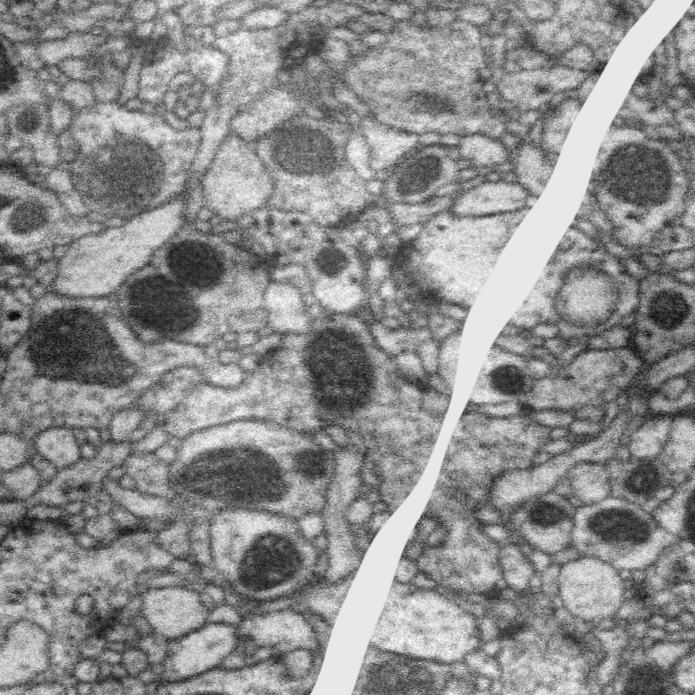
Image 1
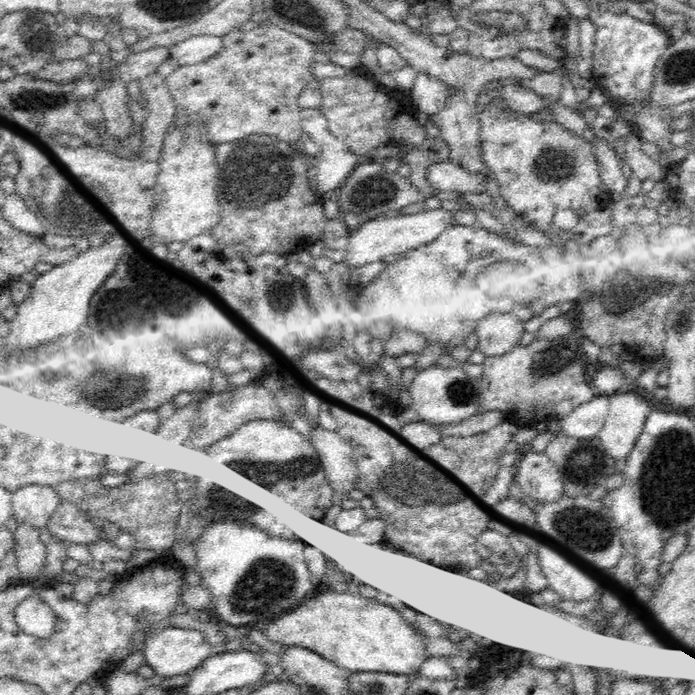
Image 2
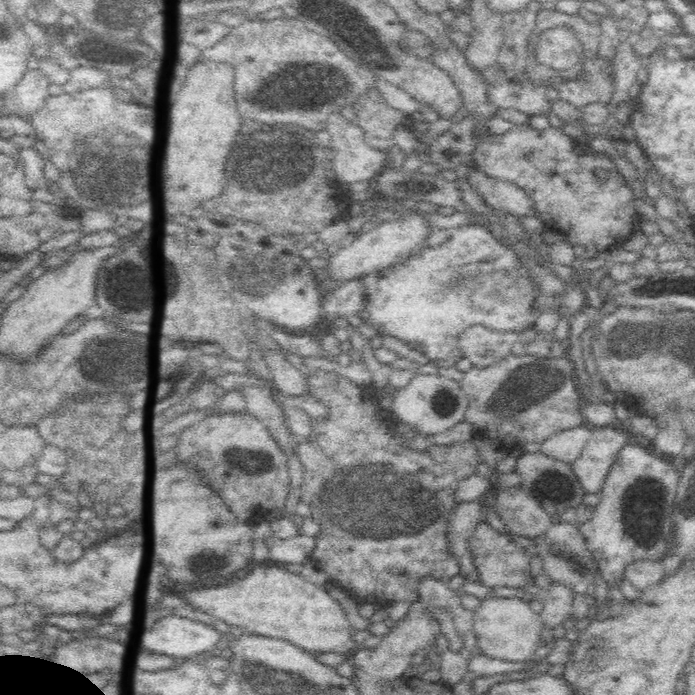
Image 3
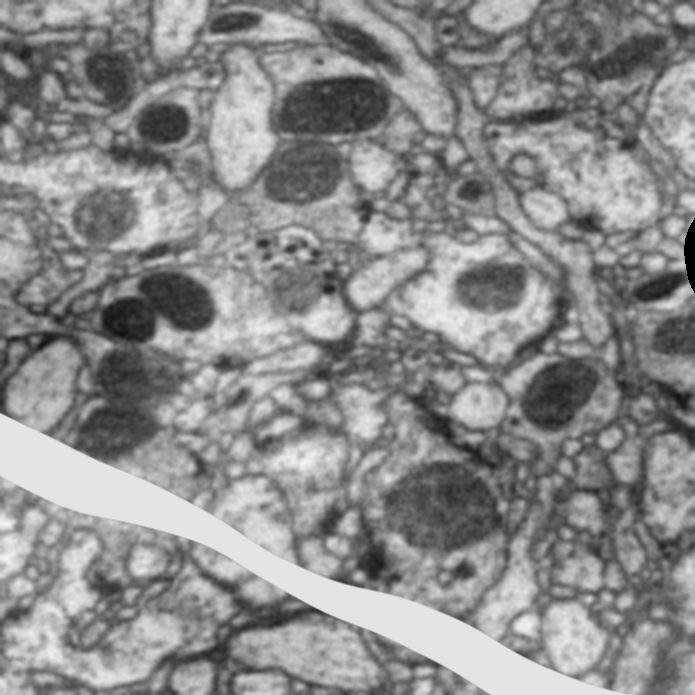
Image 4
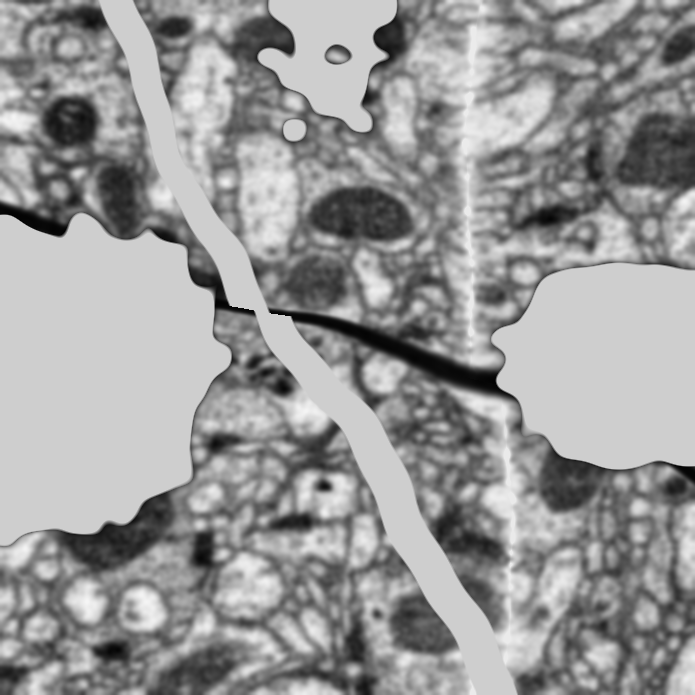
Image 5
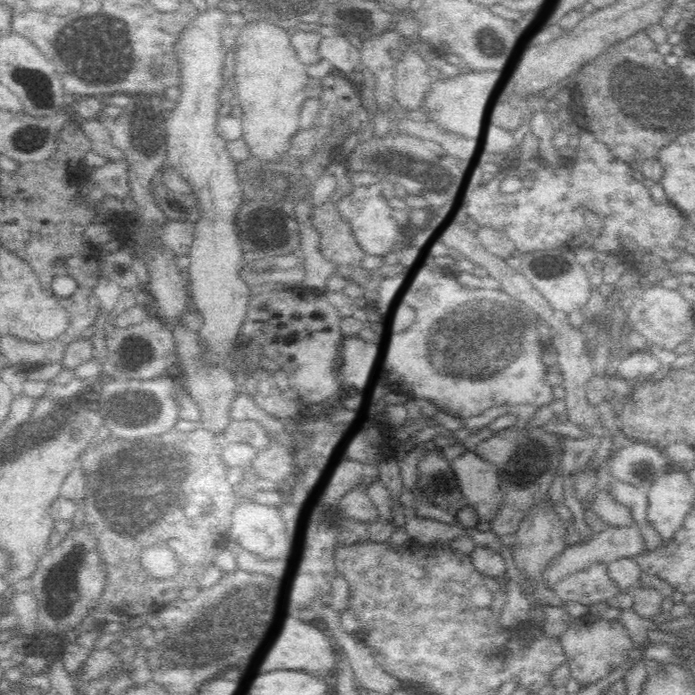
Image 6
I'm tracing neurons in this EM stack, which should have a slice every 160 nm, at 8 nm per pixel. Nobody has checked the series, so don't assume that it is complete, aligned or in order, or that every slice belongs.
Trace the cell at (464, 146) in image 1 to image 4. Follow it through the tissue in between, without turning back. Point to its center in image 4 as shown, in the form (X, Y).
(549, 211)

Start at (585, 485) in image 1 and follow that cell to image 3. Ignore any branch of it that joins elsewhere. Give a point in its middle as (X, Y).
(523, 516)

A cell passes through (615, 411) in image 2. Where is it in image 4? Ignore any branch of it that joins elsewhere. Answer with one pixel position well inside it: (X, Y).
(626, 466)

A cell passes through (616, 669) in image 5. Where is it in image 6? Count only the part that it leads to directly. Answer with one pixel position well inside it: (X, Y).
(595, 651)

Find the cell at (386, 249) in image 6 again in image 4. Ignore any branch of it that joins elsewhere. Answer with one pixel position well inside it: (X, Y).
(373, 167)

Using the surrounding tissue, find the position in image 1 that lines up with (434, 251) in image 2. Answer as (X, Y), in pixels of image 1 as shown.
(484, 230)

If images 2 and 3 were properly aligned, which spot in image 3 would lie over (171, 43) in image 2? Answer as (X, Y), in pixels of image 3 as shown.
(193, 13)

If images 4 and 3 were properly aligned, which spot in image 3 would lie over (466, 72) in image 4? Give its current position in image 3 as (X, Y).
(456, 73)

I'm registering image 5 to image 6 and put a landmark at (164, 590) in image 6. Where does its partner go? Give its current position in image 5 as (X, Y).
(147, 642)

